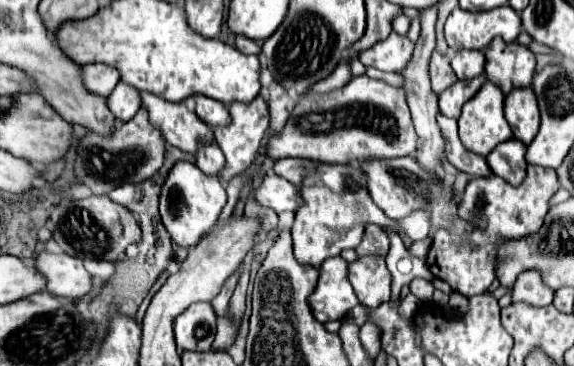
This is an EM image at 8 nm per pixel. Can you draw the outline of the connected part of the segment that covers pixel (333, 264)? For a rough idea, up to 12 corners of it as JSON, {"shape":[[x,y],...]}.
{"shape":[[330,257],[308,305],[320,323],[358,305],[348,263]]}

